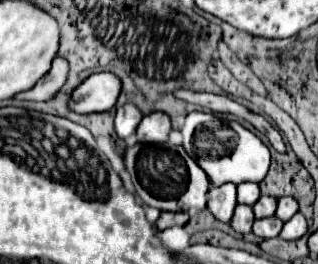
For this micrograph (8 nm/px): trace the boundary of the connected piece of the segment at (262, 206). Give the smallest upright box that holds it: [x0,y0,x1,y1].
[253,196,277,218]

